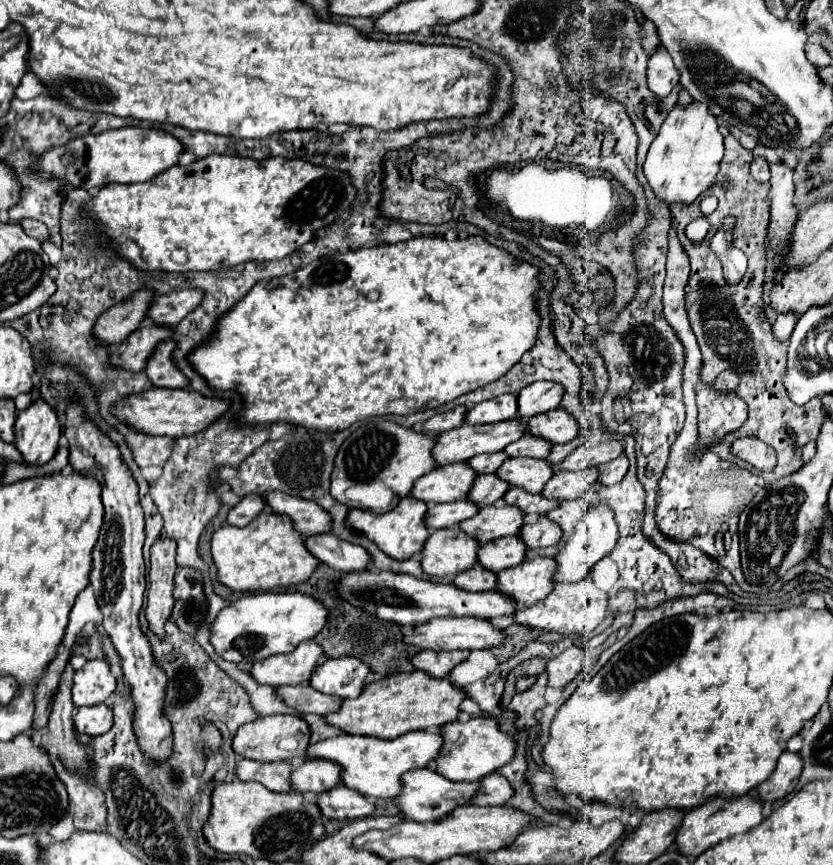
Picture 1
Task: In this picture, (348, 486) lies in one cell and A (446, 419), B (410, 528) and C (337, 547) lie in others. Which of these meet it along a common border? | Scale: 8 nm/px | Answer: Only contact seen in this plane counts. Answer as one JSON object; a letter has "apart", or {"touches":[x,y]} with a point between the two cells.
{"A":{"touches":[427,433]},"B":{"touches":[380,513]},"C":"apart"}

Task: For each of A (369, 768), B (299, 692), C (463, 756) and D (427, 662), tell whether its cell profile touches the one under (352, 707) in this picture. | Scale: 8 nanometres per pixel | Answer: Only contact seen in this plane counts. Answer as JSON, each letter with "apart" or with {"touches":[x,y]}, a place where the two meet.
{"A":{"touches":[390,738]},"B":{"touches":[334,710]},"C":{"touches":[447,722]},"D":{"touches":[428,674]}}

